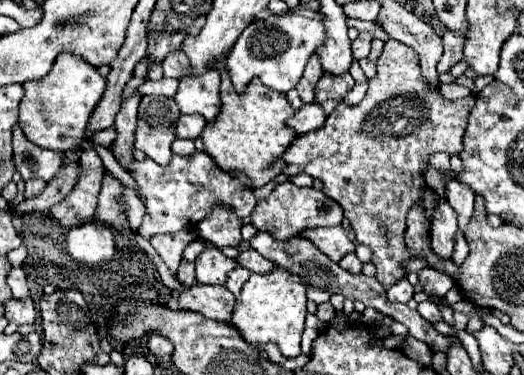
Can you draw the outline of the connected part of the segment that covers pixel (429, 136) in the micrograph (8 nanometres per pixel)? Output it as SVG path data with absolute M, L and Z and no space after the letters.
M387 40L383 54L377 62L377 76L369 80L369 88L363 102L357 106L347 106L345 102L339 102L335 112L327 116L323 128L297 136L291 150L285 152L287 176L305 172L311 178L319 178L323 182L323 192L341 204L345 218L351 220L357 242L367 244L373 250L377 280L383 284L383 288L389 288L397 280L405 278L405 270L401 268L401 264L405 260L411 260L403 238L407 228L405 214L415 202L415 198L423 198L423 206L431 218L435 194L431 190L419 192L419 188L425 186L423 172L427 168L427 160L435 152L459 154L463 150L463 132L467 128L473 104L475 97L472 95L461 100L447 100L437 90L427 88L419 72L419 60L415 50L403 42Z

